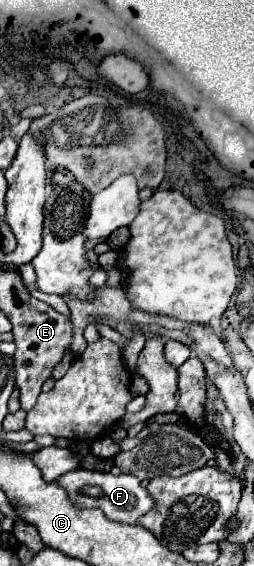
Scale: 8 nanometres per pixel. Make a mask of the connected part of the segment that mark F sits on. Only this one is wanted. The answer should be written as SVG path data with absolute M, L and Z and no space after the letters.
M77 468L59 476L55 482L67 492L67 496L71 496L71 502L75 502L79 508L99 508L113 522L137 524L137 518L147 514L153 504L151 496L147 496L147 490L141 486L141 482L135 476L127 474L113 476L111 472L93 472Z

